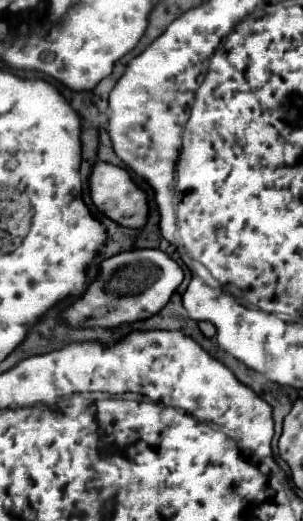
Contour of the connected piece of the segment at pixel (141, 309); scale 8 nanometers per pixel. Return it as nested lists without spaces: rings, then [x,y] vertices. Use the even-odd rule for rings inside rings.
[[[134,249],[118,253],[102,263],[98,279],[82,299],[70,305],[62,317],[78,327],[118,327],[156,315],[184,279],[182,267],[160,249]]]

